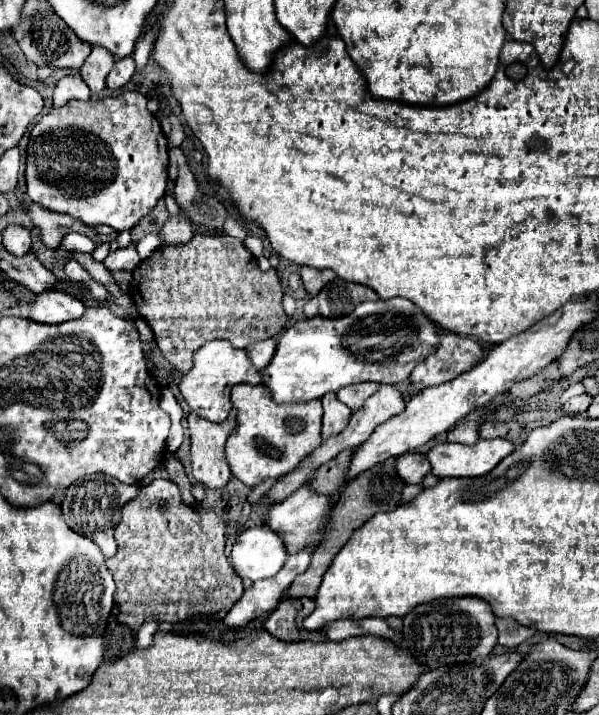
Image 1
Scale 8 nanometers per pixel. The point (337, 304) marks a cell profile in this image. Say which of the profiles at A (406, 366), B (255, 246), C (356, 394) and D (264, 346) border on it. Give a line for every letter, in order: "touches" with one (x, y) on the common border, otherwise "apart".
A: touches (340, 315)
B: apart
C: apart
D: apart

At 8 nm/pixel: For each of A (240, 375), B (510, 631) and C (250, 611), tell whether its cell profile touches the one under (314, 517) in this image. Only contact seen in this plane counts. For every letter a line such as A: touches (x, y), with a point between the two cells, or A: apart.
A: apart
B: apart
C: touches (302, 547)

